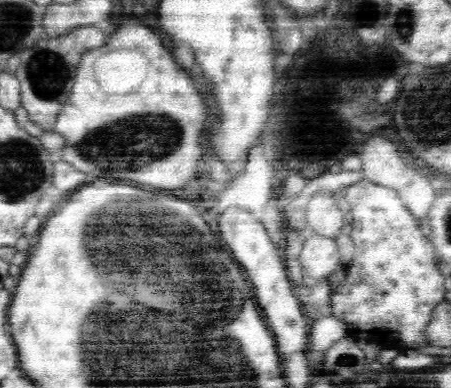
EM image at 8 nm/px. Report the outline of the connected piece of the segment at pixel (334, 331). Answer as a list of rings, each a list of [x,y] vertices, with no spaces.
[[[325,315],[317,321],[309,322],[309,339],[311,339],[311,351],[317,355],[321,355],[319,359],[323,359],[327,349],[342,337],[347,336],[347,324],[345,322]]]

